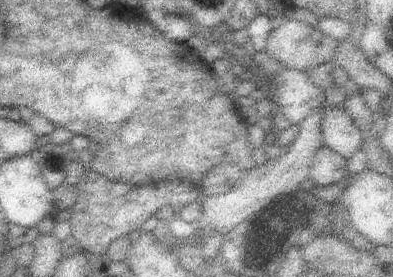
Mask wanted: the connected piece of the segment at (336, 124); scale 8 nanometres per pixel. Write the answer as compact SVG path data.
M323 105L324 114L320 120L320 132L322 132L322 144L340 154L346 160L355 154L358 148L361 148L363 136L360 129L352 122L350 116L344 108L340 106L325 106Z

